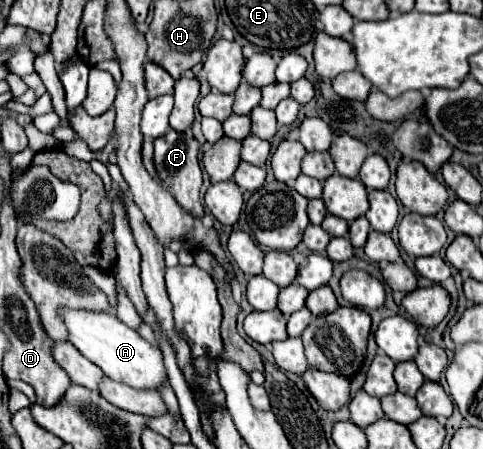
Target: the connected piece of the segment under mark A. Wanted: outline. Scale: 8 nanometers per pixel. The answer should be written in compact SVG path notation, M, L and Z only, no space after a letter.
M62 308L66 328L70 332L70 342L84 354L90 362L102 368L102 372L114 382L122 382L136 390L158 390L168 382L166 366L162 360L162 350L146 342L138 332L120 322L114 314L90 312L90 310L66 310Z

